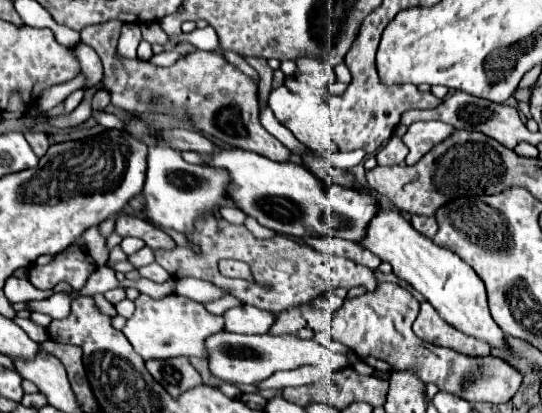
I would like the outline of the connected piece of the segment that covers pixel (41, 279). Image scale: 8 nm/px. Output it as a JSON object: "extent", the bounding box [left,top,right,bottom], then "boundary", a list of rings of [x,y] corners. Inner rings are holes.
{"extent":[28,245,94,291],"boundary":[[[70,245],[62,253],[54,255],[48,265],[34,265],[28,279],[36,289],[51,290],[66,281],[74,291],[80,291],[94,269],[94,259],[80,245]]]}

